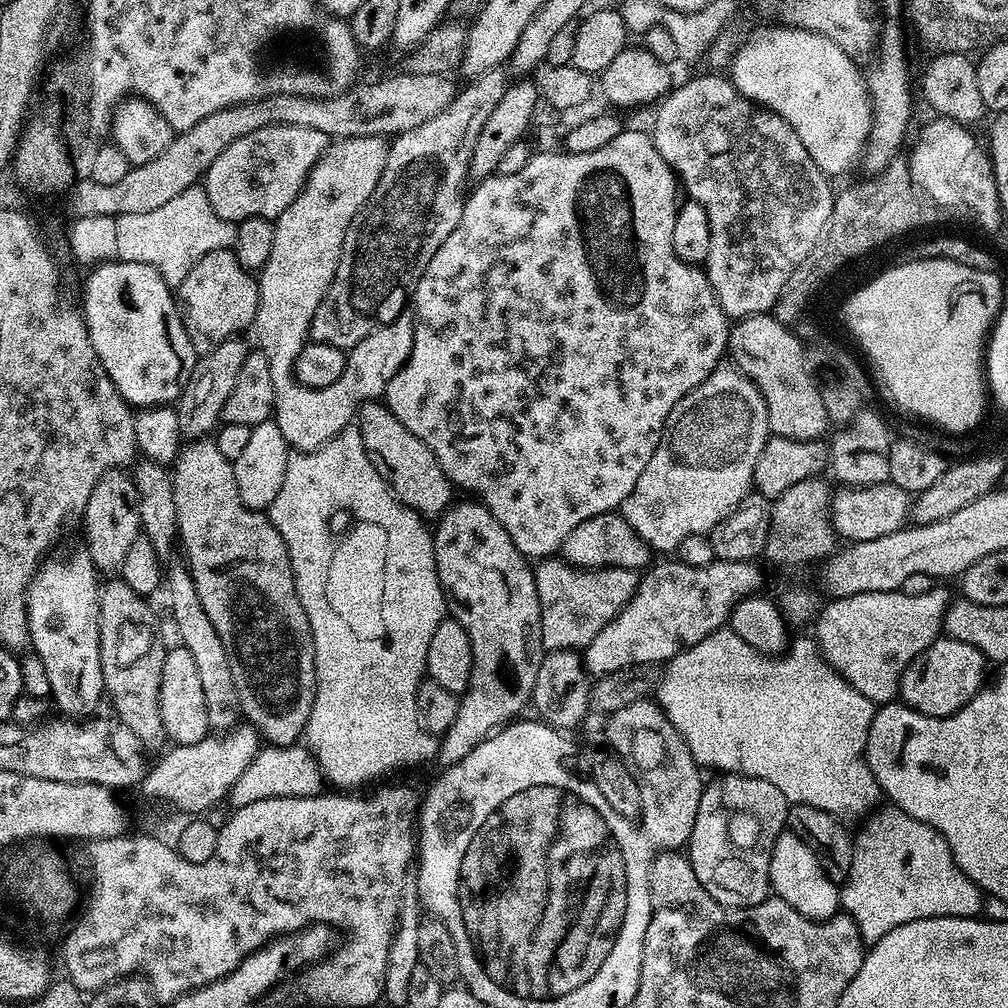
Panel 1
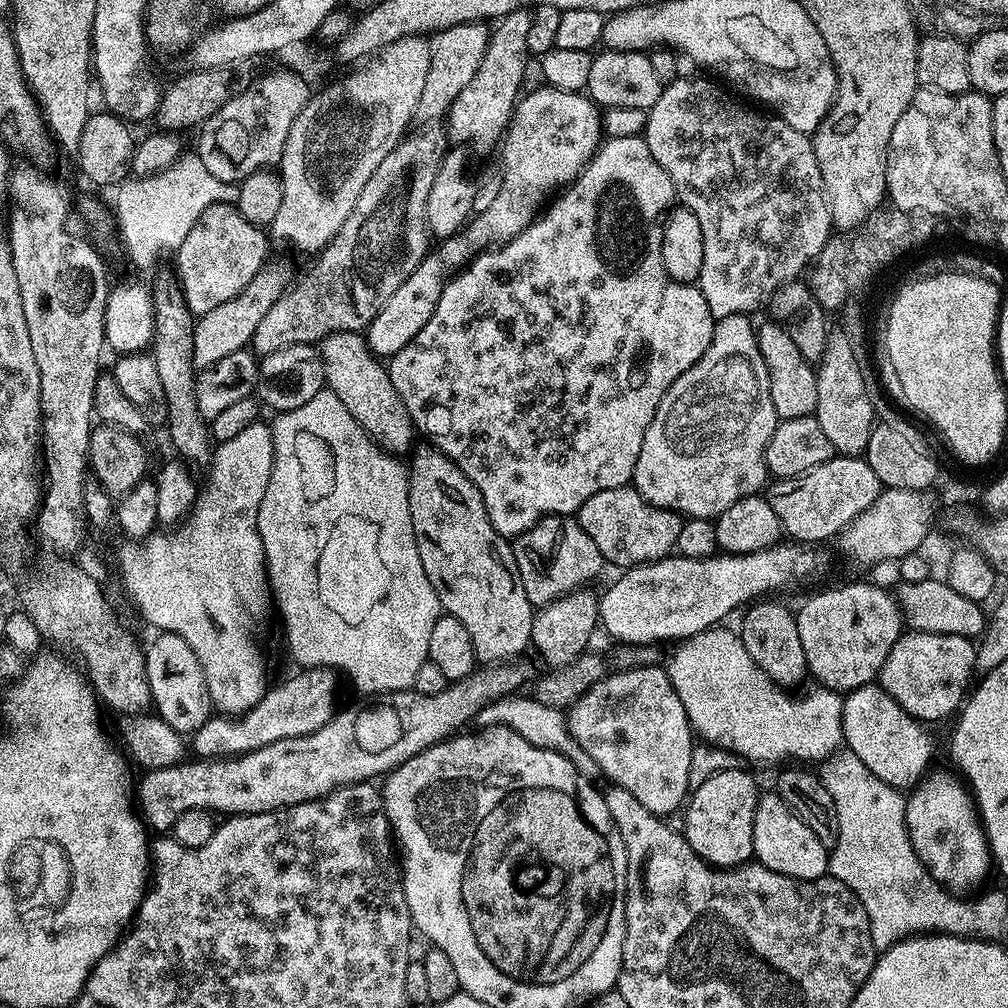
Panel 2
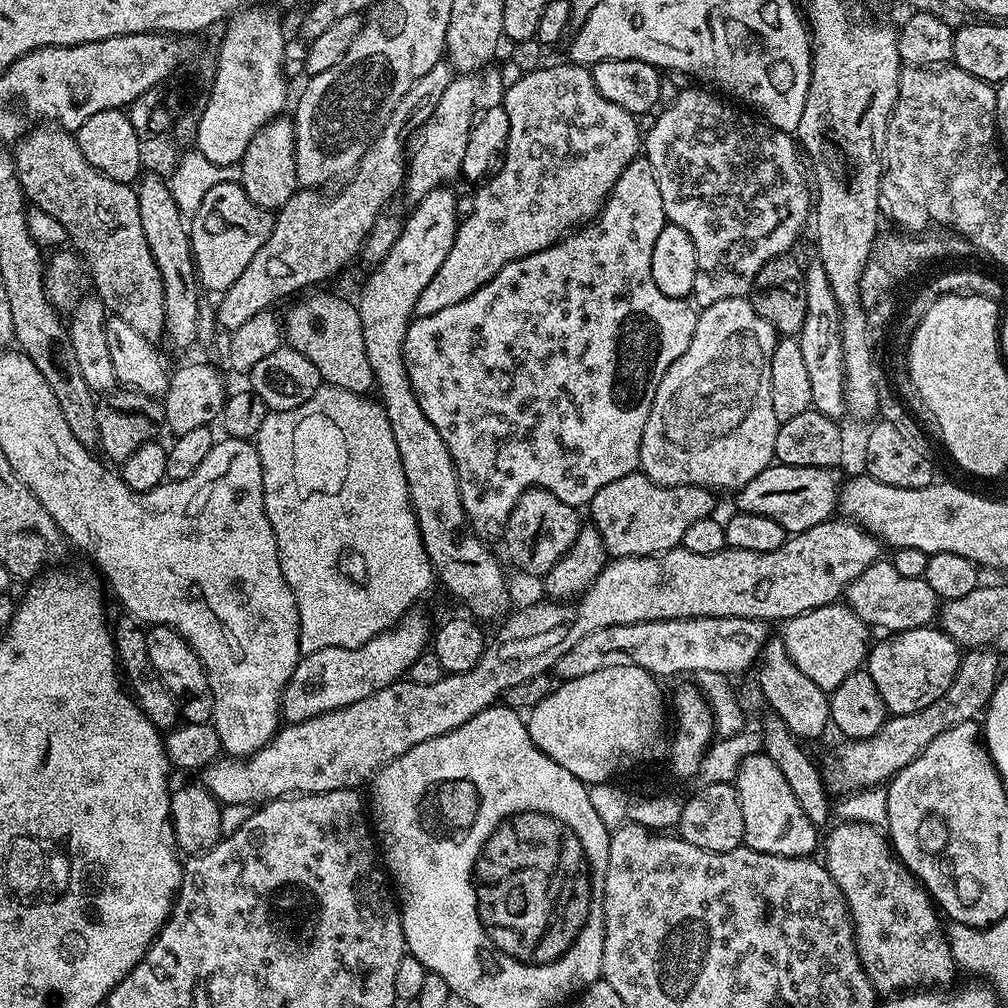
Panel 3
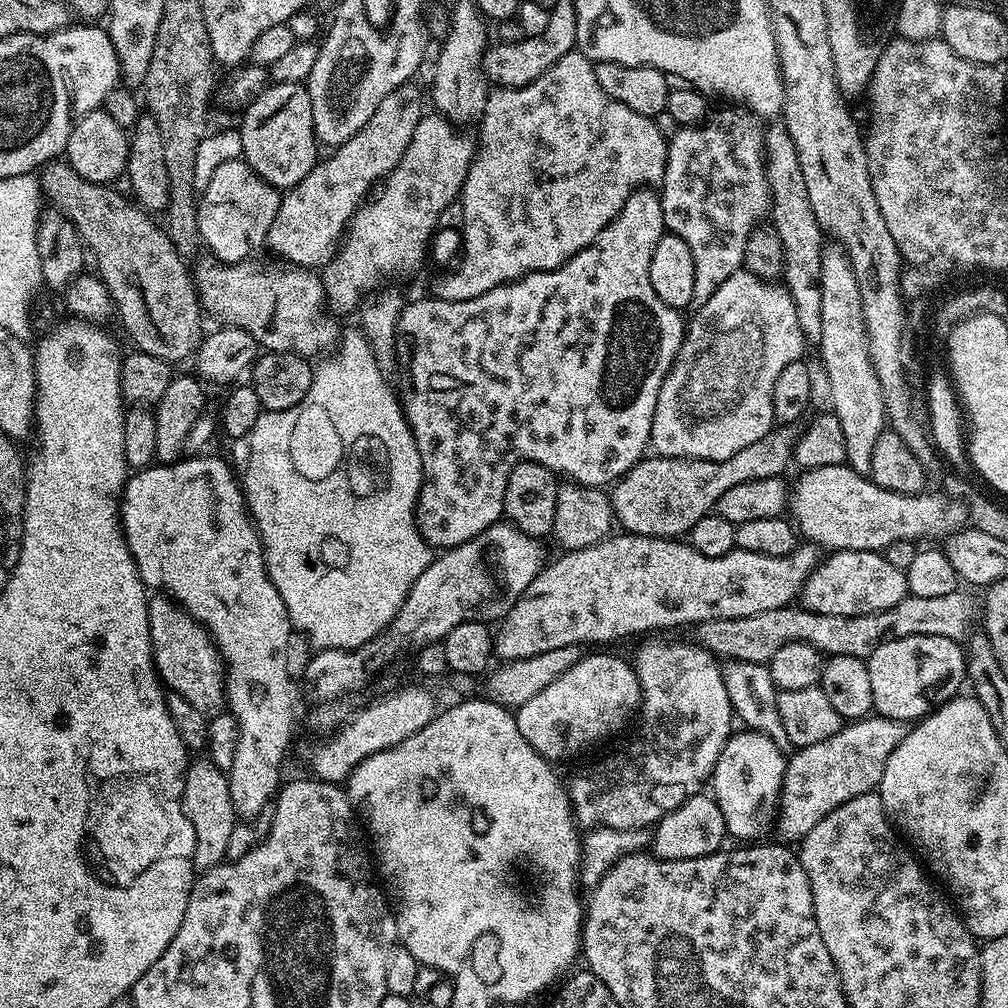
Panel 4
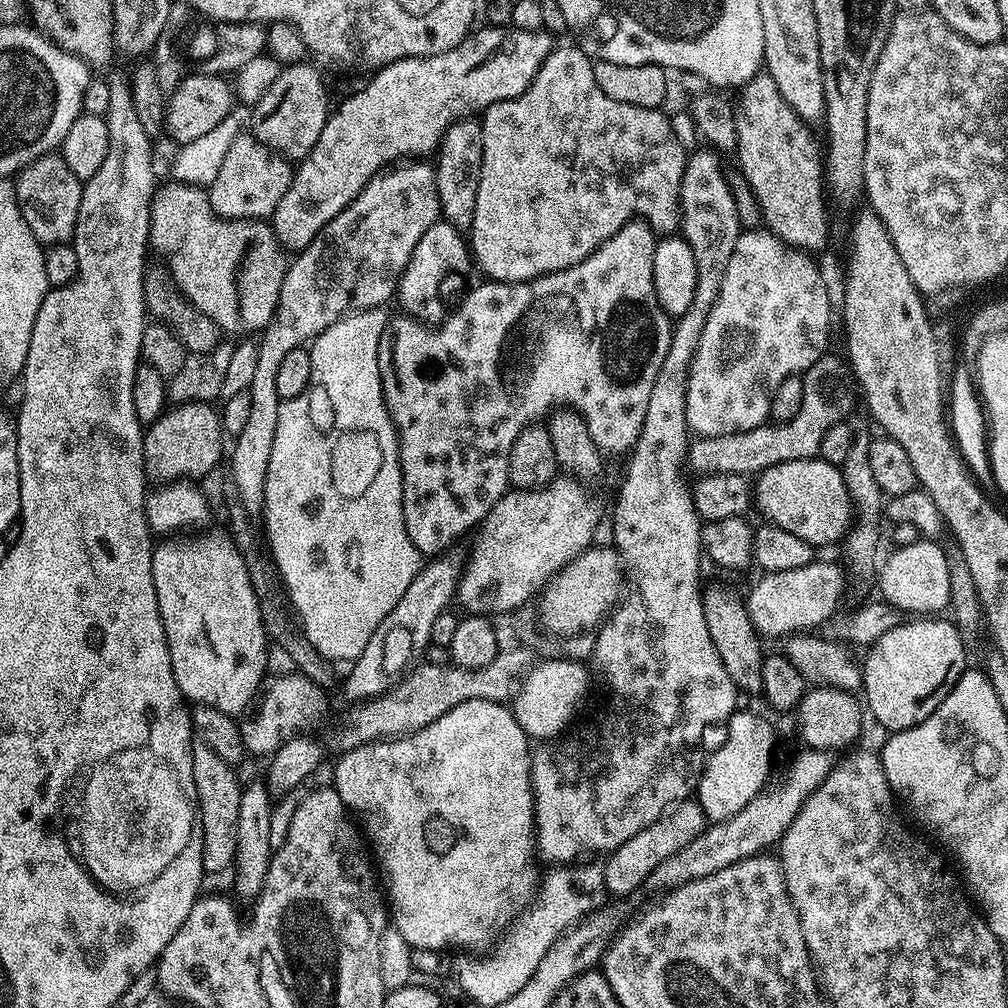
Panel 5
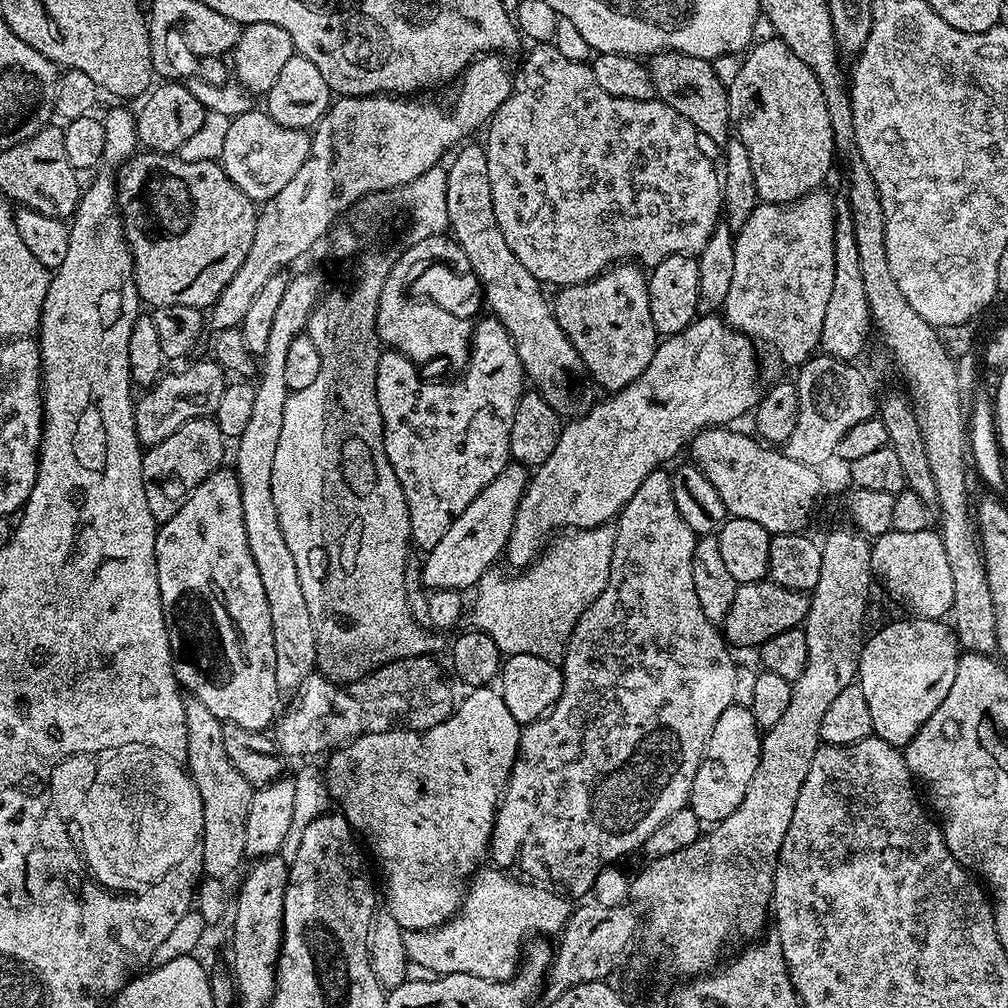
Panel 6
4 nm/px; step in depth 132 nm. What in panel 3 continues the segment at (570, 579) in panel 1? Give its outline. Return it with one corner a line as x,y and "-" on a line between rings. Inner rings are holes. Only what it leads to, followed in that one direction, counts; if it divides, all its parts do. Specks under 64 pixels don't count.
528,488
518,498
510,518
506,522
506,530
502,537
502,545
508,551
512,564
521,568
528,576
542,578
561,558
574,546
574,538
578,538
582,521
575,507
562,498
554,498
544,488

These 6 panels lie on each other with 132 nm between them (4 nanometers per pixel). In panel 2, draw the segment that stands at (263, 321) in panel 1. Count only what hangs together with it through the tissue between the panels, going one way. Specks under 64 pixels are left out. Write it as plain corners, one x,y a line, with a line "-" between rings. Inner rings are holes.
423,35
403,36
349,71
353,72
336,88
341,108
336,108
336,92
332,88
326,89
317,100
316,97
309,99
308,105
296,115
290,126
278,165
282,206
278,206
278,214
274,214
270,225
273,241
289,240
298,251
311,254
319,253
332,243
338,230
342,230
342,222
350,218
350,210
354,210
358,194
362,194
362,186
370,182
370,174
374,174
374,170
382,166
382,158
386,158
386,154
393,152
396,145
405,139
408,123
413,123
416,115
418,98
422,98
422,85
430,70
431,57
432,49
-
545,86
525,91
521,95
502,136
504,177
498,198
484,213
473,215
463,230
441,239
440,248
433,247
406,278
406,282
402,282
402,286
394,290
390,298
386,298
382,310
366,329
368,347
373,356
388,358
393,355
395,348
405,348
418,334
418,330
430,322
449,278
489,246
499,246
505,240
513,240
536,219
538,208
535,208
535,204
543,196
551,197
580,175
602,143
601,117
601,109
583,91
567,92

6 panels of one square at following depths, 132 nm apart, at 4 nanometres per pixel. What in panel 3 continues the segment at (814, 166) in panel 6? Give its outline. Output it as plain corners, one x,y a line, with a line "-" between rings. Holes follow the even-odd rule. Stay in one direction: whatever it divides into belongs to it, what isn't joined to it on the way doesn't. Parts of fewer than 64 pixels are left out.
812,258
804,268
804,289
806,290
806,318
802,322
802,330
798,339
802,346
802,355
806,361
806,371
810,377
810,398
812,408
817,412
833,418
845,415
844,407
844,351
842,350
842,334
840,333
840,307
830,290
830,282
826,279
826,270
822,270
822,262

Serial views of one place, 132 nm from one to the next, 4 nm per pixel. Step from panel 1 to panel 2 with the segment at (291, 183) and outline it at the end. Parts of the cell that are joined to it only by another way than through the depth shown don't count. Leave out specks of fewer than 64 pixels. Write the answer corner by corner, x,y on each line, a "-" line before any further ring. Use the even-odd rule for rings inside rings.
295,71
272,72
269,76
264,76
249,84
242,94
236,96
222,110
218,110
199,129
200,149
198,155
200,161
224,184
233,186
239,185
241,180
261,170
271,169
279,165
286,138
290,134
290,126
294,122
296,115
308,105
310,93
308,93
309,81
303,75

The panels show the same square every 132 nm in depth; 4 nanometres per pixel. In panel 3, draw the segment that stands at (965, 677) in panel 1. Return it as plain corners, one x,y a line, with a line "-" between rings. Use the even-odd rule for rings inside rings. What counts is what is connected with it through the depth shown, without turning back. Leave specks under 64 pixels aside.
939,627
915,628
884,639
888,640
880,640
877,644
875,641
871,645
866,670
870,678
874,678
874,686
878,686
878,694
882,694
884,707
891,715
901,716
922,710
938,702
938,698
950,690
950,682
954,682
960,665
962,649

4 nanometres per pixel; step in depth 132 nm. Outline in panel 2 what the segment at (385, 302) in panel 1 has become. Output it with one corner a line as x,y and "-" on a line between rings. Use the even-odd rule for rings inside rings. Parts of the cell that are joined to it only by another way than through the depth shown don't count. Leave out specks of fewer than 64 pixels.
411,136
401,140
393,152
382,158
382,166
370,174
370,182
362,186
362,194
358,194
358,202
354,210
350,210
350,218
342,222
342,230
338,230
332,243
315,257
316,265
305,274
304,280
285,291
278,302
266,310
262,322
258,322
258,330
254,330
250,345
257,357
274,354
274,350
286,350
286,346
315,345
323,342
332,332
363,333
382,310
386,298
390,298
390,294
394,294
394,290
406,282
410,273
428,255
430,233
426,204
430,199
430,186
434,186
434,174
438,174
438,166
444,159
445,149
428,136

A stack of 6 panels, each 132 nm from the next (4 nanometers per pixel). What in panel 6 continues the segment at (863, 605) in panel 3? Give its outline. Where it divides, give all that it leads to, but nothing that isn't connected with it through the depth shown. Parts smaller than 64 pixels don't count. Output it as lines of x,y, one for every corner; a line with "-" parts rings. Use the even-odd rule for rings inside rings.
771,578
737,584
734,602
730,602
730,610
722,622
722,635
729,645
737,649
755,649
774,638
774,634
782,634
782,630
801,627
808,616
808,602
809,597
805,593
783,588

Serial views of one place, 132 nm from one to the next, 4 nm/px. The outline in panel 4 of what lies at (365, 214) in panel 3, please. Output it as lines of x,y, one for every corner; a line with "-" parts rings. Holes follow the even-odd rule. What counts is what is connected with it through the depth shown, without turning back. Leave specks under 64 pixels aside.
409,82
398,90
386,94
378,110
374,110
374,118
370,118
370,122
366,122
366,126
362,126
358,134
354,134
344,144
339,145
333,151
336,152
333,156
328,156
325,160
323,157
317,162
310,170
310,174
306,174
306,178
298,182
298,186
283,193
278,214
270,226
266,241
267,247
272,247
272,252
276,255
273,257
289,264
296,264
299,268
320,270
336,255
336,249
339,248
344,233
348,231
348,224
352,221
352,215
365,200
369,199
370,193
384,177
392,173
394,166
398,166
398,162
406,154
406,146
410,146
410,138
418,122
426,114
426,104
424,108
423,102
420,101
420,92
414,85
415,83

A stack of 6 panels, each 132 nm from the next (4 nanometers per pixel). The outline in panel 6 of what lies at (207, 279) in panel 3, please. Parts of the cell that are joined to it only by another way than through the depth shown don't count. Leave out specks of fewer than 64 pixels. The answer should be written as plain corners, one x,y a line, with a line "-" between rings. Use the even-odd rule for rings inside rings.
264,110
243,112
231,117
227,124
218,163
226,170
230,182
234,182
234,186
254,202
274,198
274,194
278,194
278,190
298,174
299,167
308,157
311,131
279,124

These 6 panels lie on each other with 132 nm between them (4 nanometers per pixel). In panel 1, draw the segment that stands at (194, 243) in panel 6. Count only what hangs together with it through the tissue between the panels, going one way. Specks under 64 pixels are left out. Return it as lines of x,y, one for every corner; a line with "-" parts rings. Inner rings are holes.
384,402
360,405
358,427
362,434
362,446
374,470
378,470
378,474
388,483
396,499
420,516
440,517
449,504
453,503
454,485
446,478
442,466
438,466
438,458
434,458
430,446
426,446
422,438
410,434
410,430
398,422
398,418

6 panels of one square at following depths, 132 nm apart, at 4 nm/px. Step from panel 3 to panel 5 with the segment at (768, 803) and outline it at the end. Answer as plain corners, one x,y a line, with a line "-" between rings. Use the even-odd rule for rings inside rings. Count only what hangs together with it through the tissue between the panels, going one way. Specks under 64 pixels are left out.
737,710
728,717
724,741
704,761
700,783
695,785
694,796
700,801
709,821
734,818
769,783
768,771
772,768
772,751
776,748
776,732
764,716
756,712

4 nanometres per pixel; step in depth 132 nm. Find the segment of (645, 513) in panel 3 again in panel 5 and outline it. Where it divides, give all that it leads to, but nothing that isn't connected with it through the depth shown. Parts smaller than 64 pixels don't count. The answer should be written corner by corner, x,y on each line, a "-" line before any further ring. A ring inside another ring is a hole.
825,354
814,362
802,373
804,385
802,386
802,406
794,418
783,422
765,422
759,424
754,430
746,430
738,434
722,434
721,436
701,436
693,439
688,446
688,455
686,457
687,467
693,468
696,474
738,474
739,476
755,477
770,466
778,466
782,462
794,462
795,460
811,460
819,457
822,438
826,435
826,430
830,426
838,426
849,419
848,415
852,412
852,407
858,404
858,392
853,387
854,380
846,367
845,361
840,360
833,354

